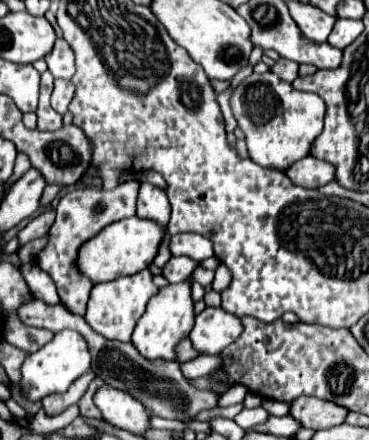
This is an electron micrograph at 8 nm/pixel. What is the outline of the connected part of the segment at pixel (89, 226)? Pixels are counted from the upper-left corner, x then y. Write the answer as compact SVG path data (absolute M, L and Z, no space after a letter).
M129 180L119 184L113 190L103 190L103 188L75 188L69 190L57 204L55 212L57 218L49 230L49 242L47 246L39 252L37 262L39 266L51 274L59 298L61 302L65 302L65 308L69 308L71 312L77 314L85 314L85 306L87 306L87 298L89 292L93 288L93 284L79 274L79 270L75 268L75 258L77 258L77 250L79 246L93 238L95 234L99 234L107 224L123 220L123 218L131 218L135 216L135 202L137 202L137 190L139 190L139 182L137 180Z

